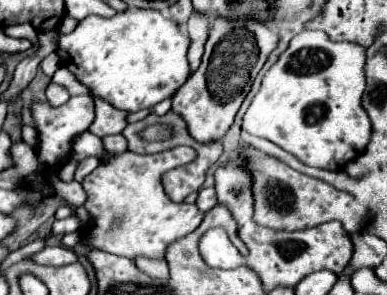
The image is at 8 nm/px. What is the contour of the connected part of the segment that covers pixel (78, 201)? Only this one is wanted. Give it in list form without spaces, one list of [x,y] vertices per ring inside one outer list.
[[[57,180],[53,182],[53,186],[55,194],[70,205],[82,205],[86,201],[86,193],[84,193],[82,184],[78,181],[64,182]]]

